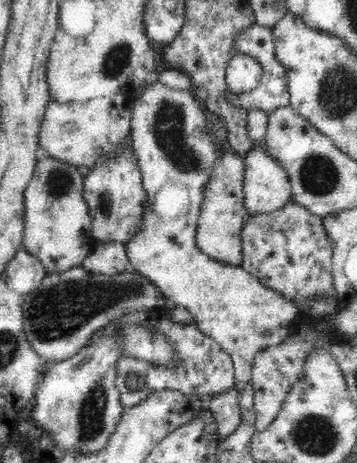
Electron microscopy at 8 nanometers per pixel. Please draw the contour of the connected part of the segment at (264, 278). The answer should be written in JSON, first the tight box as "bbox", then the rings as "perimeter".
{"bbox":[241,202,334,305],"perimeter":[[[291,202],[274,213],[247,218],[241,238],[241,266],[262,285],[281,293],[287,300],[300,305],[306,299],[328,297],[334,293],[333,246],[323,226],[322,216]]]}

